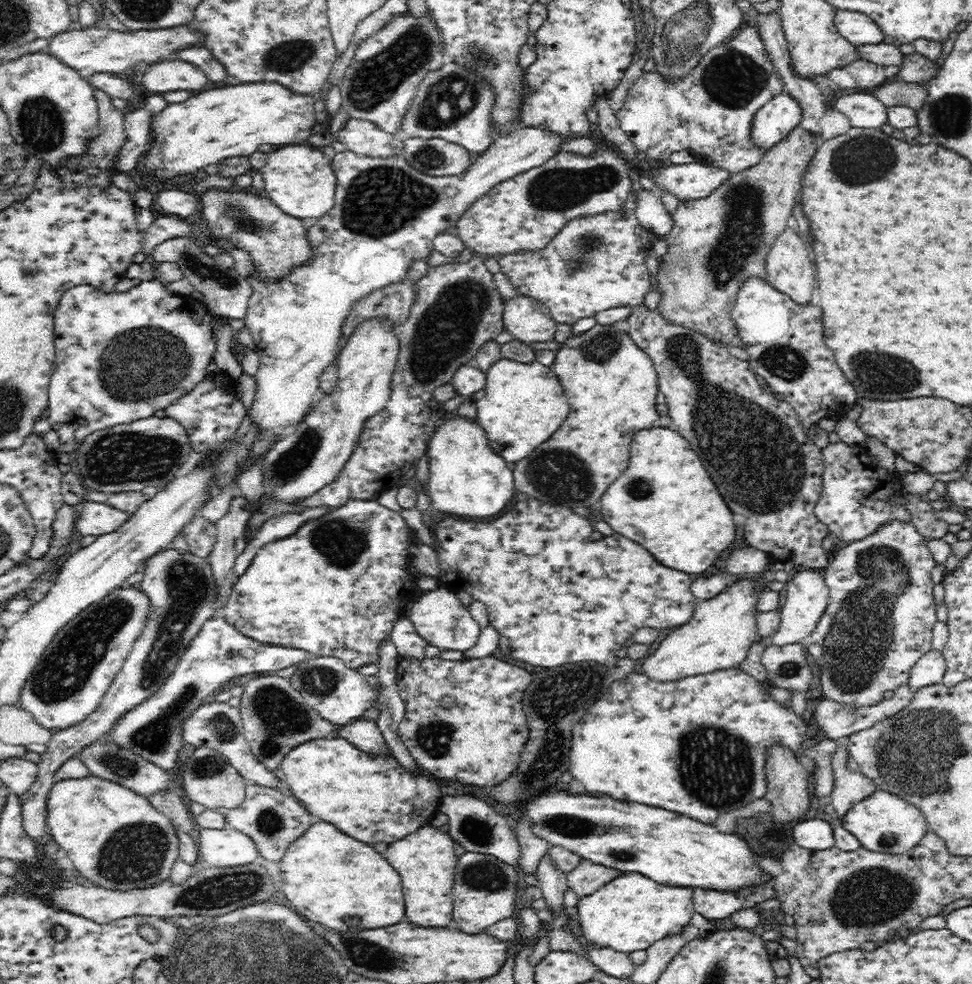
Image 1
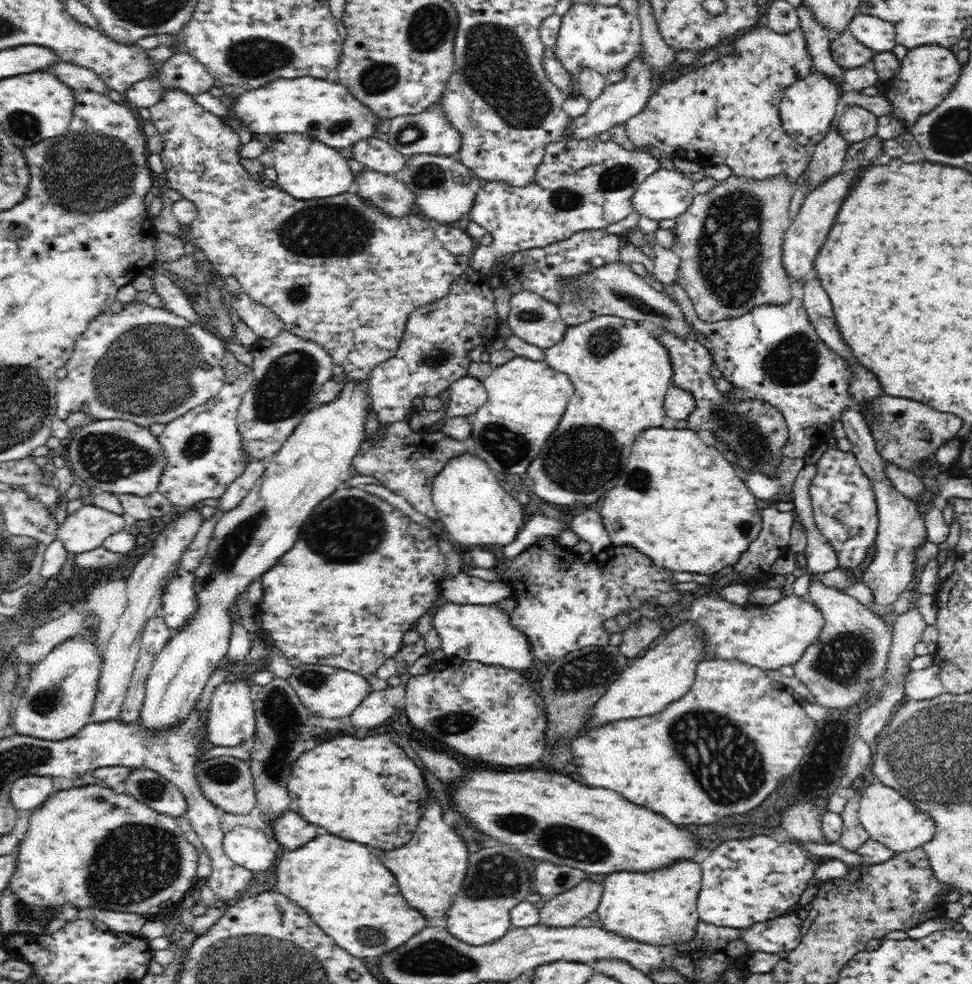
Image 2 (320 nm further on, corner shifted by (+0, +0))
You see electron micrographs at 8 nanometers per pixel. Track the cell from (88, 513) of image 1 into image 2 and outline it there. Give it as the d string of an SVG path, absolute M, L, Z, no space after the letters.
M84 505L66 515L59 526L58 538L67 552L80 554L102 547L108 536L127 530L130 520L94 505Z

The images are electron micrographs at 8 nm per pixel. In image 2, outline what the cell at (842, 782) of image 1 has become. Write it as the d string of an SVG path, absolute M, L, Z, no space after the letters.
M858 787L856 794L847 800L844 810L840 813L843 820L843 829L840 840L837 842L842 848L855 853L866 840L871 839L868 831L860 824L858 818L860 799Z

